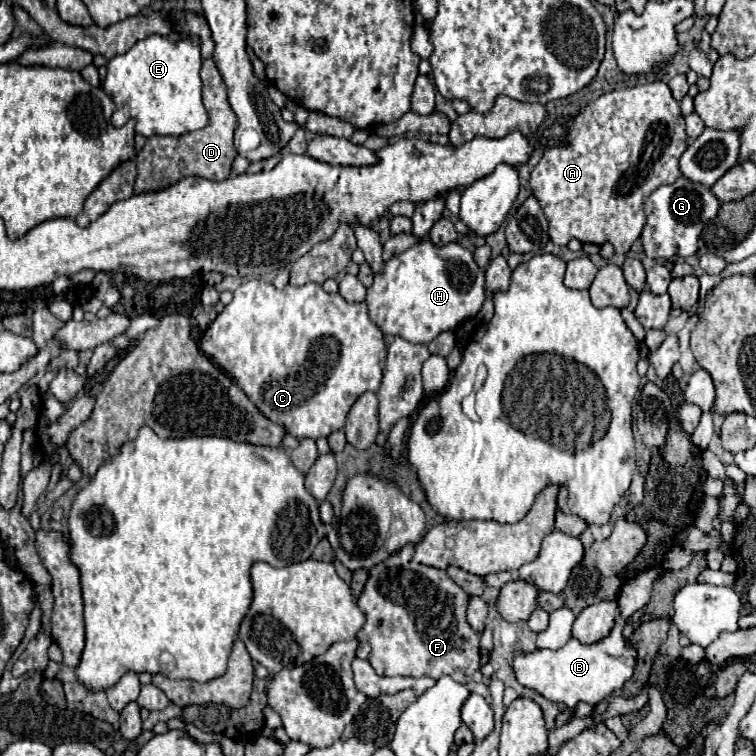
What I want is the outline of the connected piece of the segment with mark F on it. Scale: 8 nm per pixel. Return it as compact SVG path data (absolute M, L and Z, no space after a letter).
M409 543L400 551L392 553L382 563L374 565L368 571L368 581L364 583L362 595L358 599L358 607L366 615L366 623L362 631L368 637L372 647L368 655L368 663L374 667L378 675L402 675L402 677L432 677L440 679L442 675L450 675L458 683L470 683L474 671L480 669L480 635L466 621L466 605L468 595L446 575L446 571L436 567L426 567L420 563L412 563L412 548Z

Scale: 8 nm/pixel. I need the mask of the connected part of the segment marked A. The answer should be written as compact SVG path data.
M664 81L604 93L584 107L570 127L568 145L548 147L530 177L532 193L542 203L544 215L550 221L552 243L566 245L570 239L578 239L582 243L602 245L610 241L616 253L628 253L630 245L640 237L646 223L642 203L656 187L674 183L678 177L682 177L678 163L680 155L686 151L686 139L688 135L684 131L680 105Z

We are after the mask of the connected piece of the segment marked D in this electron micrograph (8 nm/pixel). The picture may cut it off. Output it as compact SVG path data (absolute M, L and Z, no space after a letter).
M214 59L204 61L200 77L202 77L204 107L208 111L208 125L200 131L188 133L188 137L178 137L178 139L164 139L160 135L148 137L146 145L136 155L136 165L138 165L138 177L136 177L136 185L134 185L136 193L158 191L158 189L164 189L190 175L212 179L212 181L220 181L230 175L232 161L236 157L236 147L232 143L232 137L234 137L234 129L236 129L238 121L226 101L224 81L222 81L222 75L220 75Z

